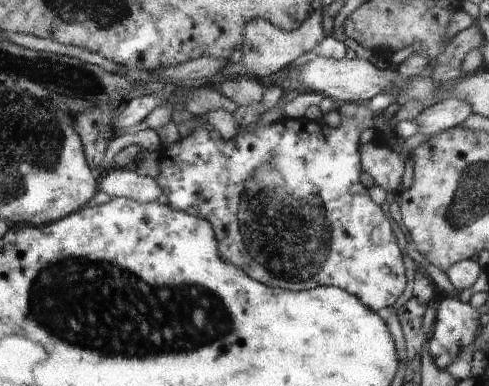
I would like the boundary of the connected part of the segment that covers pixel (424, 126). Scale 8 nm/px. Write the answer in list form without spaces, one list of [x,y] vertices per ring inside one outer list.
[[[450,99],[430,105],[412,121],[418,124],[419,132],[430,136],[436,132],[458,127],[471,113],[472,109],[466,101]]]

